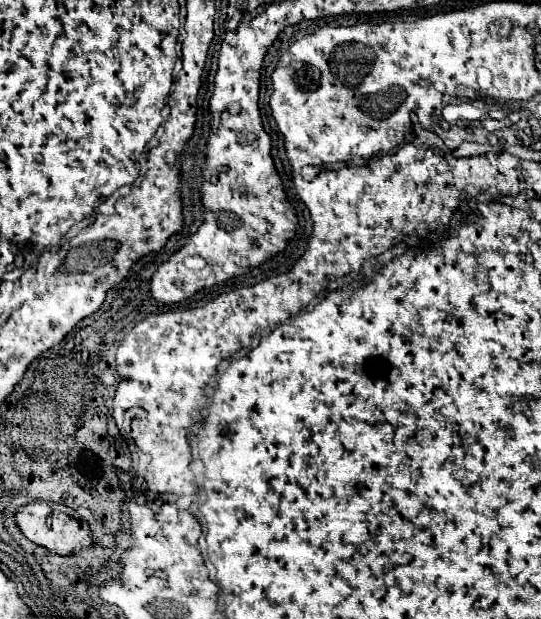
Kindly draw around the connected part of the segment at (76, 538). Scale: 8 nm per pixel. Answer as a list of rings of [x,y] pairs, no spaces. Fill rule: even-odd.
[[[31,501],[15,513],[15,523],[21,529],[21,533],[27,535],[29,541],[33,541],[37,545],[43,545],[49,551],[59,553],[59,555],[67,555],[67,553],[81,551],[83,547],[91,547],[89,533],[87,533],[87,529],[83,529],[83,523],[81,523],[79,515],[63,503]]]

